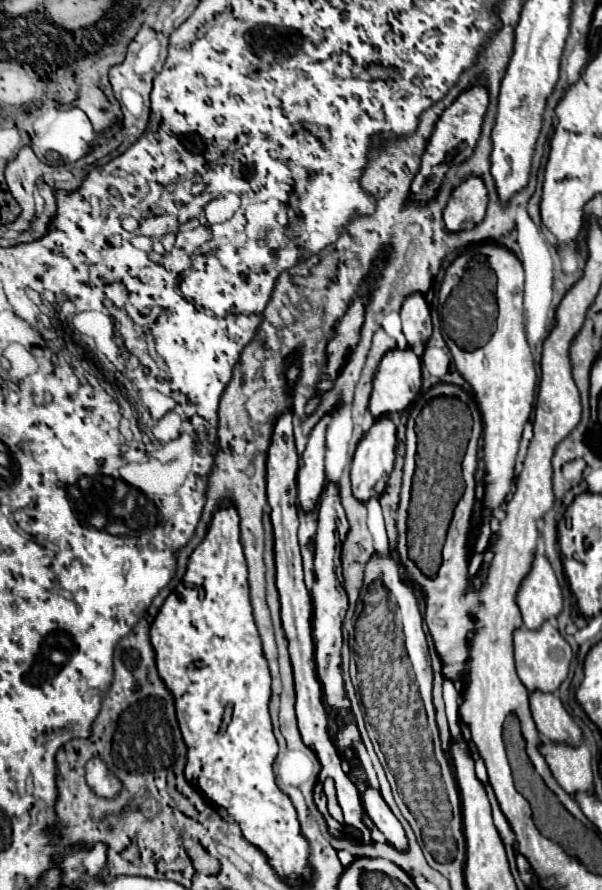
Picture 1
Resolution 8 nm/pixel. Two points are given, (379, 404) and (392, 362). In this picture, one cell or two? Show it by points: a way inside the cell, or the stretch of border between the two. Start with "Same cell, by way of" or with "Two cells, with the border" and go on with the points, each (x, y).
Same cell, by way of (384, 384)

